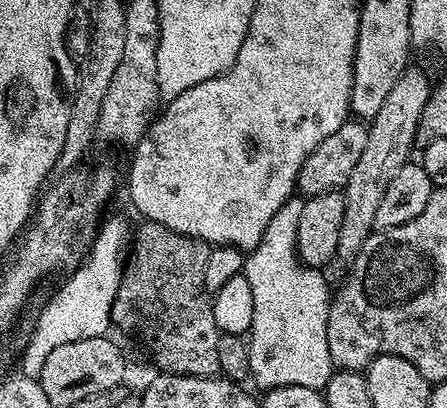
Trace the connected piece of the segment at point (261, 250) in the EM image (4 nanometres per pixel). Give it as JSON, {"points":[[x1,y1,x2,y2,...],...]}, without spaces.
{"points":[[300,196,289,198,279,211,275,211,275,219,267,223,267,231,263,231,263,239,254,249,248,250,245,258,243,276,251,283,251,295,255,298,255,315,251,319,251,327,247,334,249,346,249,368,252,380,262,385,262,390,268,391,275,387,311,387,324,390,329,377,335,372,331,359,331,351,327,347,327,319,329,318,329,303,331,289,325,282,325,273,305,265,297,257,297,236,299,235,299,214,302,213,305,201]]}

